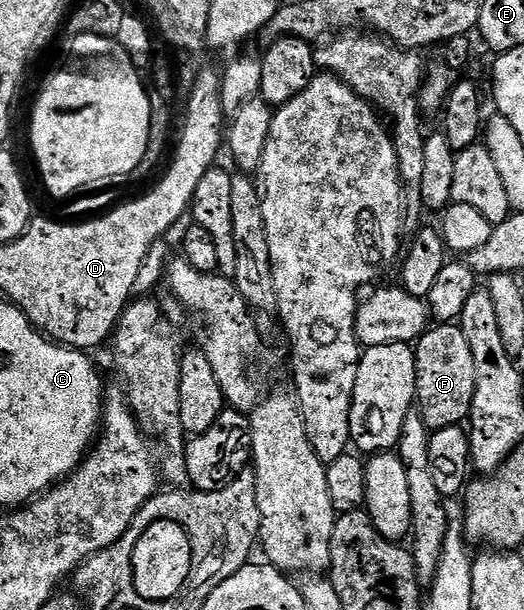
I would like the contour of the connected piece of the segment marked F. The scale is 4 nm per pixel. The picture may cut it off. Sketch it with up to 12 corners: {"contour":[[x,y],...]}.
{"contour":[[460,324],[415,342],[416,408],[429,430],[461,425],[475,359]]}

